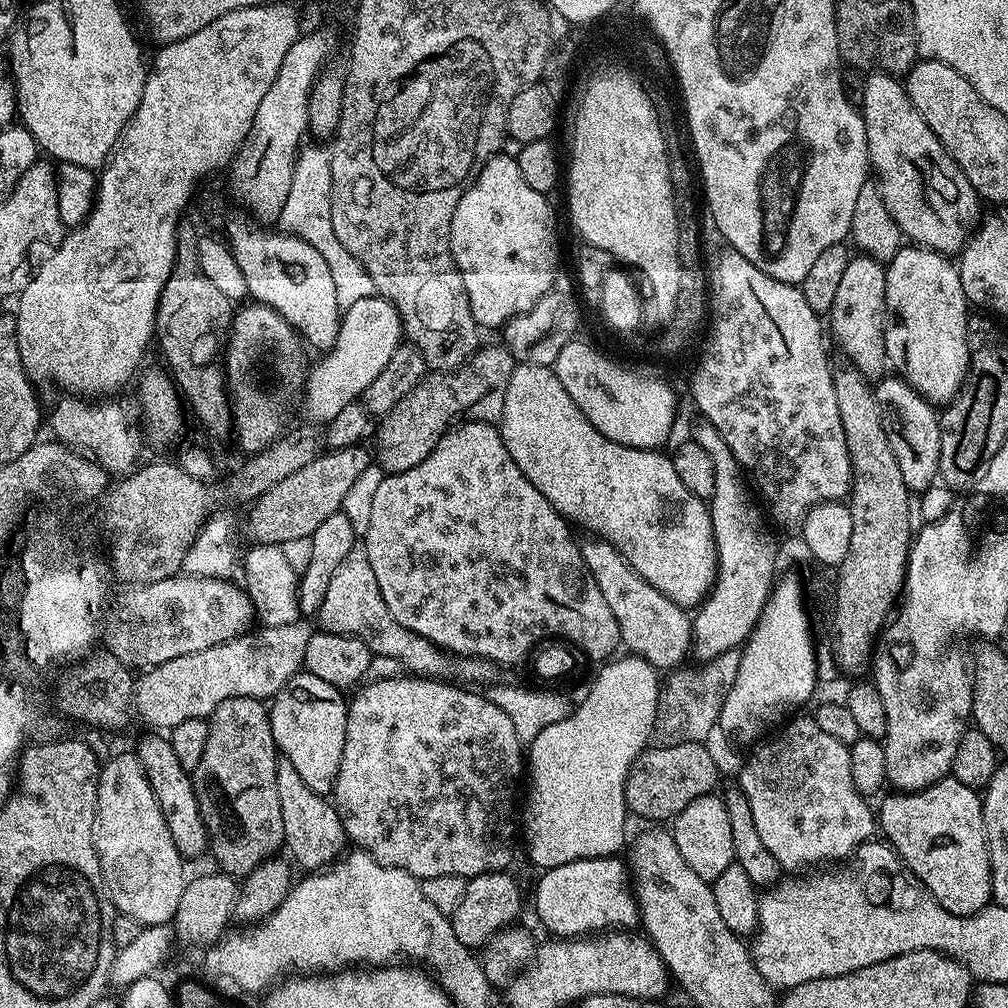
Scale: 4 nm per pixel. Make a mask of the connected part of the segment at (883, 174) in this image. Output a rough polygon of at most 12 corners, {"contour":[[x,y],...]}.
{"contour":[[864,85],[868,163],[901,237],[959,253],[982,201],[907,87]]}

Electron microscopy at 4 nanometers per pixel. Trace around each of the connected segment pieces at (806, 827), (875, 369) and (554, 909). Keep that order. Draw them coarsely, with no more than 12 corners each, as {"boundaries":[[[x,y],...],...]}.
{"boundaries":[[[814,718],[753,747],[738,786],[785,869],[873,839],[849,745]],[[849,259],[830,340],[865,381],[885,375],[885,269]],[[620,858],[547,869],[536,912],[559,935],[638,909]]]}

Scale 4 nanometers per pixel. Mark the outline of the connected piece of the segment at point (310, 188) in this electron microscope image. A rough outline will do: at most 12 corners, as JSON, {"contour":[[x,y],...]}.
{"contour":[[305,147],[278,221],[324,259],[341,310],[373,295],[332,225],[332,161]]}

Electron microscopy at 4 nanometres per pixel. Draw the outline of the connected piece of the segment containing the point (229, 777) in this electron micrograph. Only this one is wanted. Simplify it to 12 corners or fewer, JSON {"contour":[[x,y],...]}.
{"contour":[[270,708],[207,717],[190,775],[219,871],[285,847]]}

